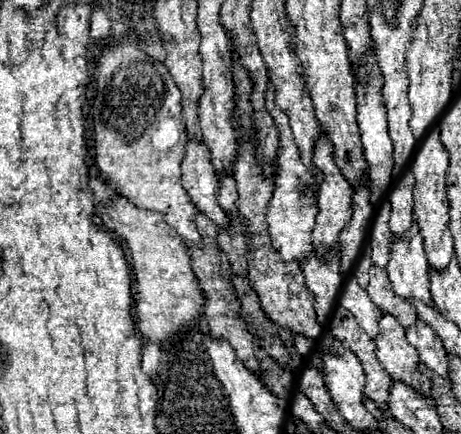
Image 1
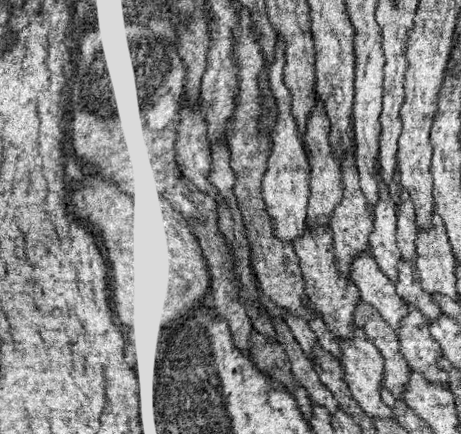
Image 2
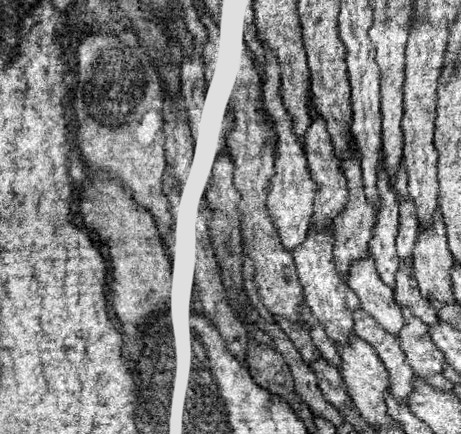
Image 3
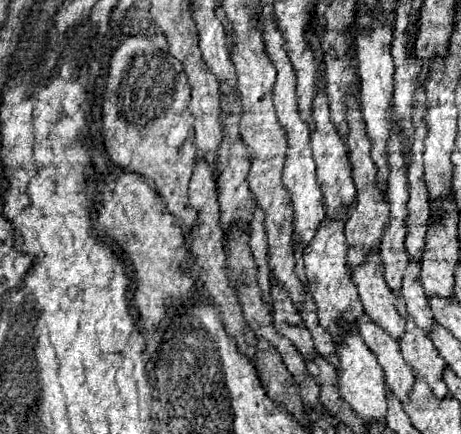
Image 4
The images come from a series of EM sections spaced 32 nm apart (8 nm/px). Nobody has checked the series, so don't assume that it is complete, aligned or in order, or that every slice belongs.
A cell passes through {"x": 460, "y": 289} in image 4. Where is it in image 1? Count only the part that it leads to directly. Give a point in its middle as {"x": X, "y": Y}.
{"x": 449, "y": 294}

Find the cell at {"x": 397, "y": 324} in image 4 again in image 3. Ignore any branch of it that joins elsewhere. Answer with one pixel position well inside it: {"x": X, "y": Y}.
{"x": 377, "y": 299}

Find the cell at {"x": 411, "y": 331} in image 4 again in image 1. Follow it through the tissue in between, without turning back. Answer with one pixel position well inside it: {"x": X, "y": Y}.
{"x": 398, "y": 357}

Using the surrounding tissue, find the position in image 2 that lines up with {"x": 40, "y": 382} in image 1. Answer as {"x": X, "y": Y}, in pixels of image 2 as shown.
{"x": 29, "y": 369}

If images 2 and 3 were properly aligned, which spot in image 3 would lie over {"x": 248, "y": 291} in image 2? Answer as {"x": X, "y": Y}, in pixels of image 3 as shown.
{"x": 242, "y": 303}

